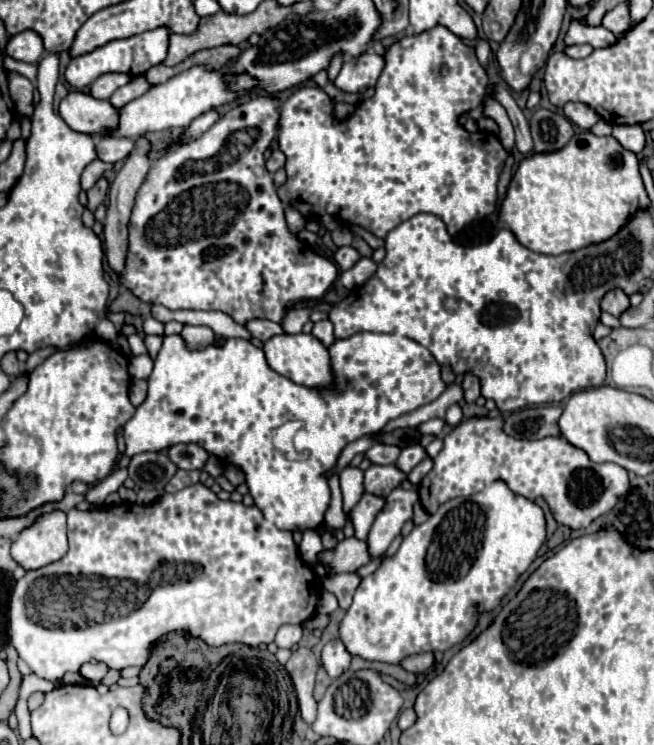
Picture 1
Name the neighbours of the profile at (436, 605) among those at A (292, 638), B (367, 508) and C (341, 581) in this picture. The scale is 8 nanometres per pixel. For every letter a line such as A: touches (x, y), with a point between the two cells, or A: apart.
A: apart
B: apart
C: touches (354, 593)

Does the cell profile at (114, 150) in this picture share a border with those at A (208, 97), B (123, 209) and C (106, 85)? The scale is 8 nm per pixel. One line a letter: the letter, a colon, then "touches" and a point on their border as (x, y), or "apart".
A: touches (119, 136)
B: touches (131, 150)
C: apart

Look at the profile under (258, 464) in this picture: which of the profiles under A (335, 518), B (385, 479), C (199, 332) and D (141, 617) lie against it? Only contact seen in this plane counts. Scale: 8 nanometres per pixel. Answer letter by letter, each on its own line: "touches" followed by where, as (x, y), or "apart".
A: touches (325, 510)
B: apart
C: touches (193, 349)
D: touches (271, 520)

